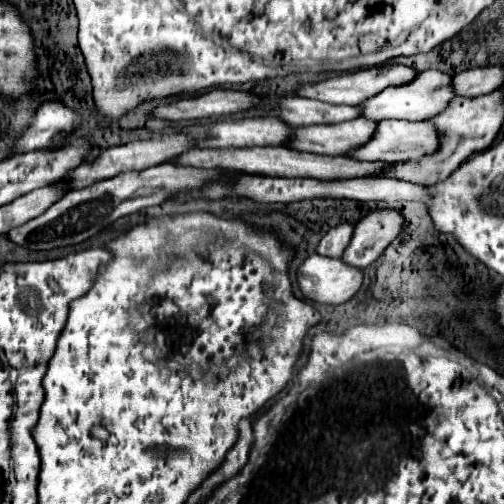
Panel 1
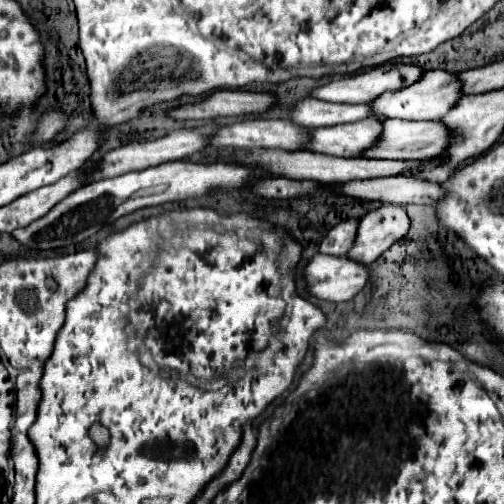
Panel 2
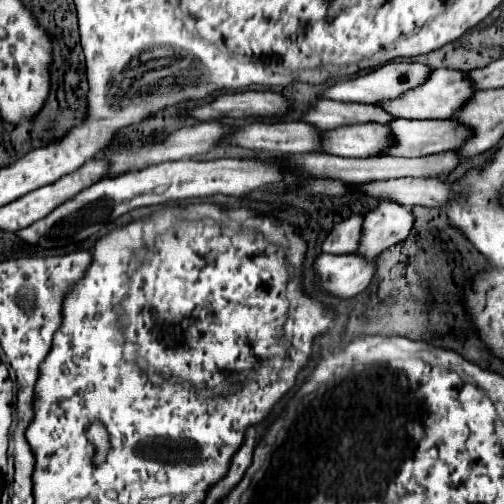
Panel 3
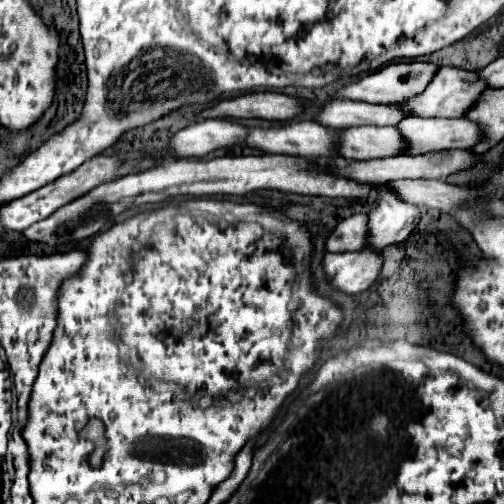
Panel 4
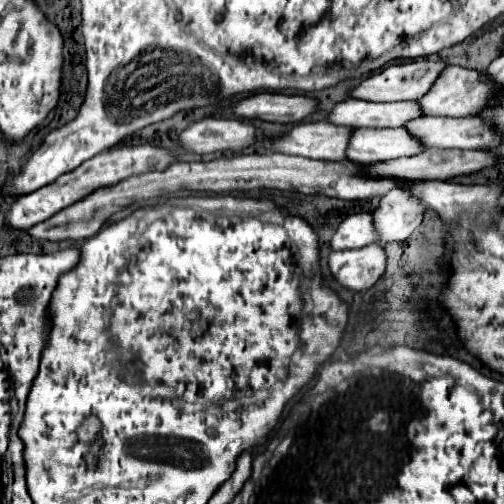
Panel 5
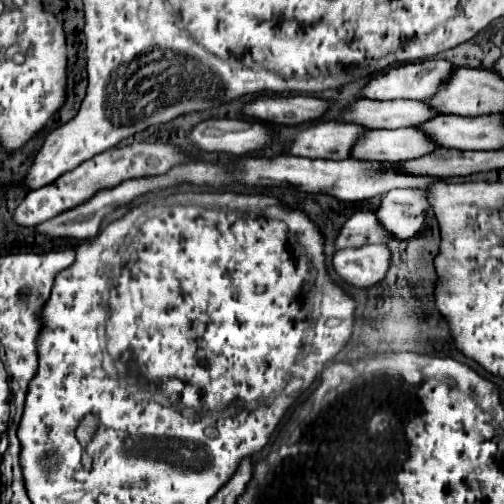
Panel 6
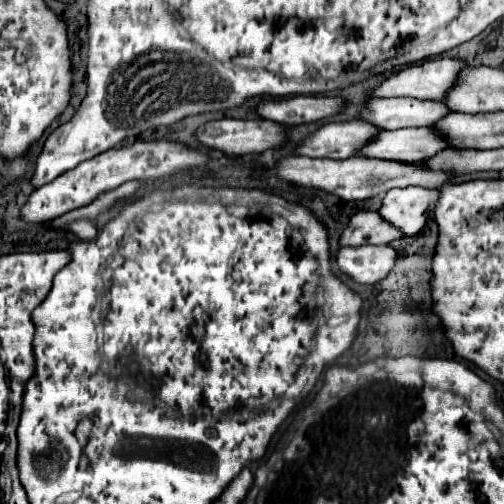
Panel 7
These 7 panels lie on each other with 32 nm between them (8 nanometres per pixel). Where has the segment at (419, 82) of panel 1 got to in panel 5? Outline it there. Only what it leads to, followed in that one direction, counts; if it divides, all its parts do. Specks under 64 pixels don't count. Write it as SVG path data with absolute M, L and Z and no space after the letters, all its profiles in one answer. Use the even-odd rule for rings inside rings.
M446 66L444 72L436 78L434 86L420 100L416 100L416 104L420 106L424 116L452 116L452 118L472 116L488 104L488 98L494 92L500 92L500 90L502 88L492 84L484 72L476 72L460 66Z

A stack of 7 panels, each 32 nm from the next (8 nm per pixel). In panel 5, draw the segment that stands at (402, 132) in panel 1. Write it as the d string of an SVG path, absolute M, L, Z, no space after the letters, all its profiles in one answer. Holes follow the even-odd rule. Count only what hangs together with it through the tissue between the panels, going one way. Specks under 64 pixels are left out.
M424 116L424 118L416 118L410 120L408 124L404 124L404 128L416 136L416 140L420 140L420 144L430 150L430 148L462 148L462 150L492 150L500 144L500 136L496 132L492 132L490 124L484 120L476 120L476 118L442 118L442 116Z

